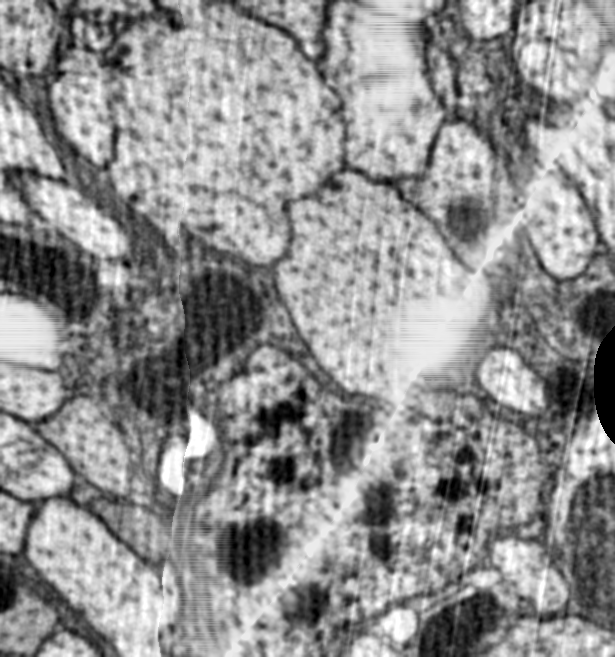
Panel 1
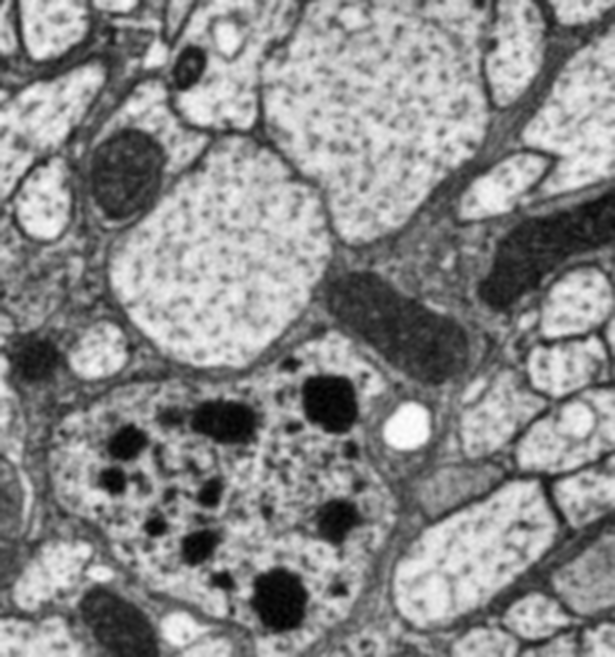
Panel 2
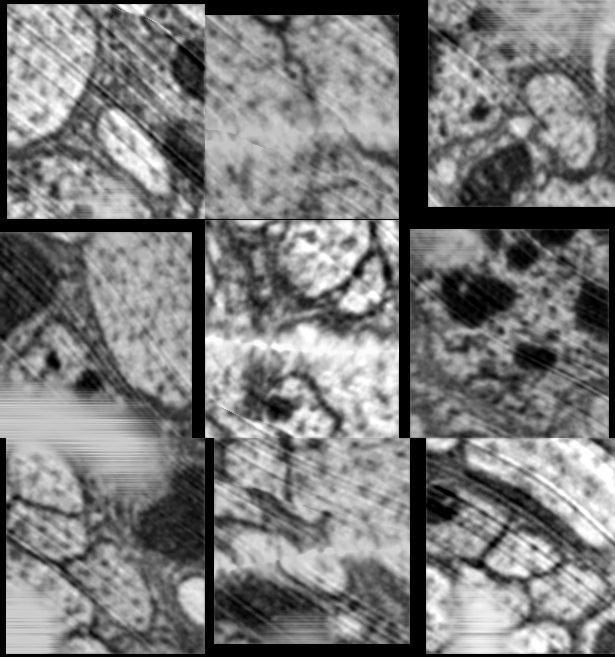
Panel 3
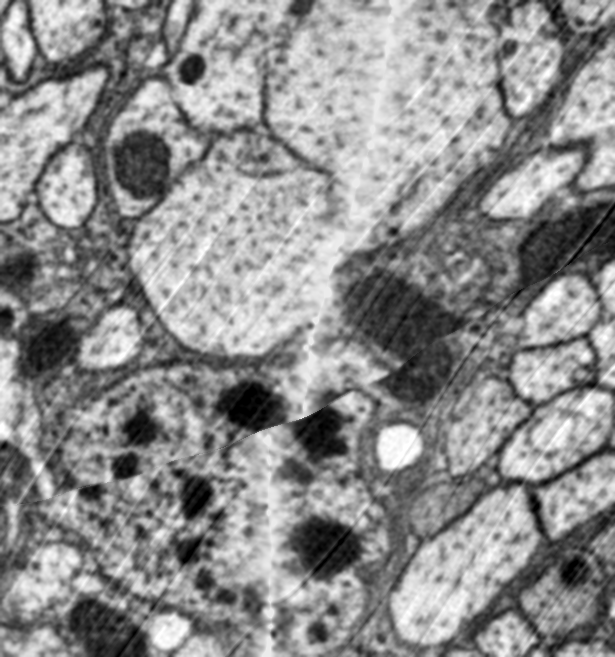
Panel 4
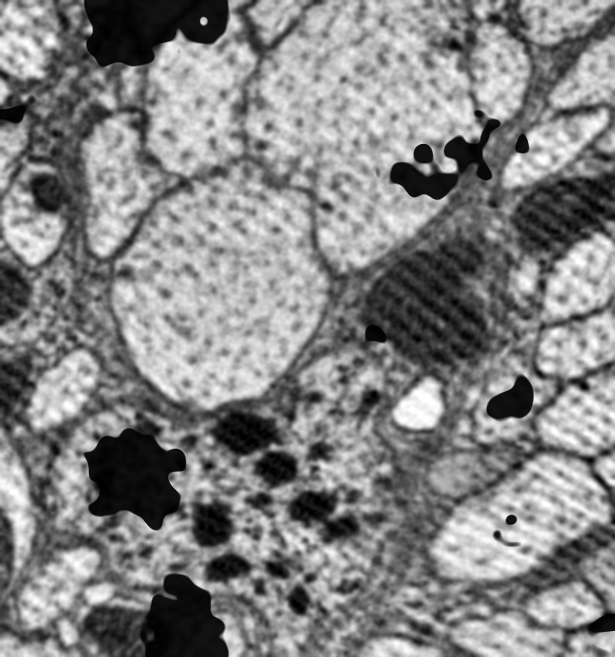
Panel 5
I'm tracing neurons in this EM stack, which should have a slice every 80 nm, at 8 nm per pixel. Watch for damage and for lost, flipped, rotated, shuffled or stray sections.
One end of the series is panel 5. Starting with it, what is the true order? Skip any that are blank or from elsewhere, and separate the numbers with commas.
5, 3, 1, 4, 2

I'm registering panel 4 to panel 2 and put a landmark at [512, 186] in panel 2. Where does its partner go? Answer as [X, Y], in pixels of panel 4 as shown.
[530, 190]

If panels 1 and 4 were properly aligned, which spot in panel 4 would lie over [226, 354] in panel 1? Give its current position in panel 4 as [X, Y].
[396, 349]

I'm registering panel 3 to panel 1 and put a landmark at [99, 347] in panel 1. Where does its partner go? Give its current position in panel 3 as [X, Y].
[118, 499]

